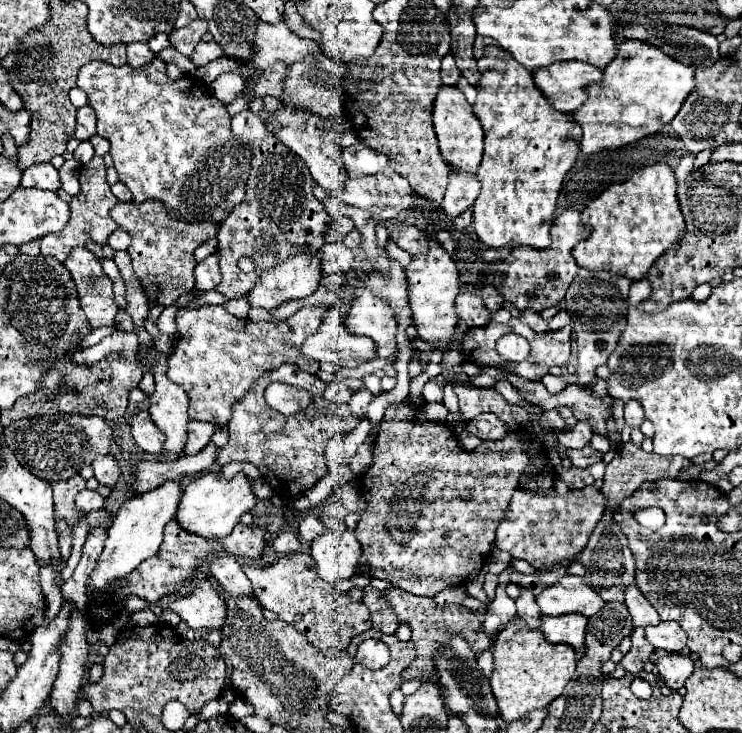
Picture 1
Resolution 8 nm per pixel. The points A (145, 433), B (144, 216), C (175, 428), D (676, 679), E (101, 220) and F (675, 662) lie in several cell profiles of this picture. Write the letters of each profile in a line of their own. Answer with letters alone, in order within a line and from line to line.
A
B
C
D F
E

